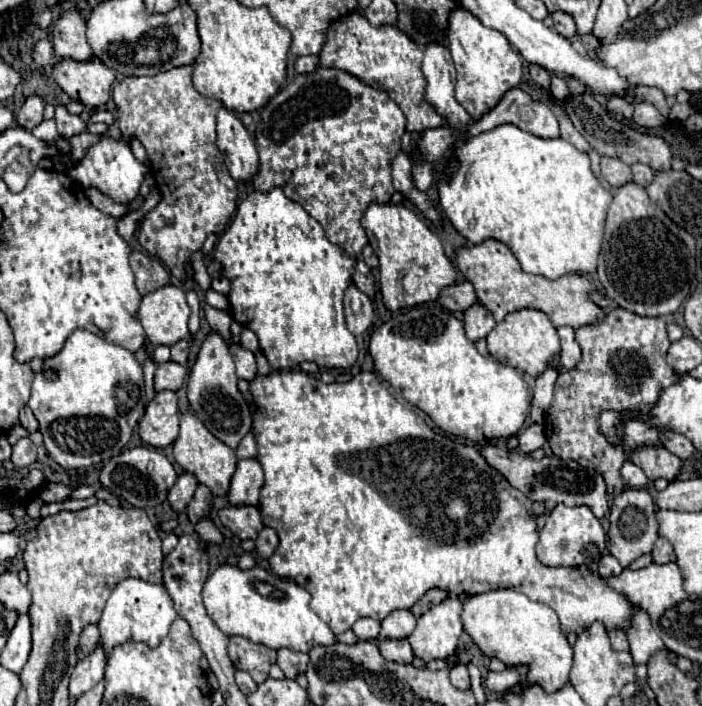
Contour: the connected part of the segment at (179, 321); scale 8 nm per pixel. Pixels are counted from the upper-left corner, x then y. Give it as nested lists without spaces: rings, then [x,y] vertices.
[[[165,285],[143,297],[139,321],[153,345],[175,345],[189,335],[189,313],[185,291]]]

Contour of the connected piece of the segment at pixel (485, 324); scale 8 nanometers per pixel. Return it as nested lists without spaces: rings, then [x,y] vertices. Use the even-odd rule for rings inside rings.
[[[475,303],[471,309],[467,309],[467,313],[463,317],[463,323],[465,323],[467,337],[471,341],[485,339],[491,333],[491,329],[497,325],[495,319],[493,319],[493,313],[483,309],[481,303]]]

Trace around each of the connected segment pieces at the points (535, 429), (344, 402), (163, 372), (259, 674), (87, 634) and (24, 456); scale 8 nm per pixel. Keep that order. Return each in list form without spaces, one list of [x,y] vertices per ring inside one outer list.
[[[533,423],[533,425],[529,425],[527,429],[523,429],[523,431],[519,433],[519,449],[521,449],[523,453],[531,453],[531,451],[535,451],[535,449],[539,449],[539,447],[543,447],[543,445],[545,445],[543,425]]]
[[[293,369],[293,371],[271,373],[267,377],[257,375],[251,381],[249,387],[251,387],[251,393],[255,397],[253,433],[255,433],[257,445],[259,445],[257,461],[263,465],[263,471],[265,471],[265,483],[259,491],[259,513],[263,517],[261,519],[263,525],[273,527],[279,535],[279,547],[273,553],[273,557],[269,559],[269,565],[271,565],[273,573],[277,573],[277,575],[281,573],[279,577],[287,577],[287,579],[295,581],[297,585],[305,587],[311,593],[311,597],[313,597],[311,609],[323,621],[327,621],[327,625],[331,627],[331,631],[335,635],[341,635],[343,631],[351,629],[353,623],[357,621],[357,617],[371,617],[371,619],[381,621],[395,609],[411,609],[433,587],[443,589],[451,595],[463,595],[463,593],[465,595],[477,595],[477,593],[485,593],[485,591],[491,591],[491,589],[513,587],[513,589],[525,593],[529,599],[553,607],[559,615],[561,629],[565,633],[567,631],[581,633],[593,621],[605,623],[607,629],[623,627],[627,631],[627,637],[629,637],[629,645],[631,645],[629,651],[631,651],[637,665],[647,663],[657,651],[661,651],[665,647],[661,637],[651,627],[651,619],[647,617],[647,613],[643,613],[639,609],[631,609],[631,603],[623,595],[615,593],[609,585],[605,585],[605,581],[599,573],[591,573],[587,569],[551,569],[551,567],[543,565],[536,556],[539,533],[537,533],[535,517],[533,517],[533,511],[531,511],[531,501],[523,493],[519,493],[515,487],[511,487],[507,479],[503,481],[503,477],[479,455],[479,451],[475,447],[463,447],[457,441],[429,429],[425,425],[425,421],[417,417],[415,411],[401,405],[389,393],[387,383],[383,379],[379,379],[375,373],[361,371],[347,383],[325,385],[323,381],[311,377],[309,373],[303,373],[301,369]]]
[[[167,361],[163,365],[157,365],[155,391],[163,391],[163,389],[177,391],[183,385],[185,375],[187,375],[187,369],[175,361]]]
[[[241,635],[229,637],[227,645],[233,665],[241,671],[247,671],[255,681],[265,681],[269,677],[269,667],[275,663],[275,649],[265,645],[251,643]]]
[[[87,625],[79,639],[79,659],[85,659],[89,653],[93,653],[99,647],[99,629],[97,625]]]
[[[23,437],[23,439],[19,439],[19,441],[13,445],[11,461],[15,463],[15,467],[33,465],[35,459],[37,459],[37,447],[33,445],[33,441],[31,441],[29,437]]]

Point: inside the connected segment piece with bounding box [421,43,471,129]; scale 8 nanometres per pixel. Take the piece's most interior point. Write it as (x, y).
(437, 67)

